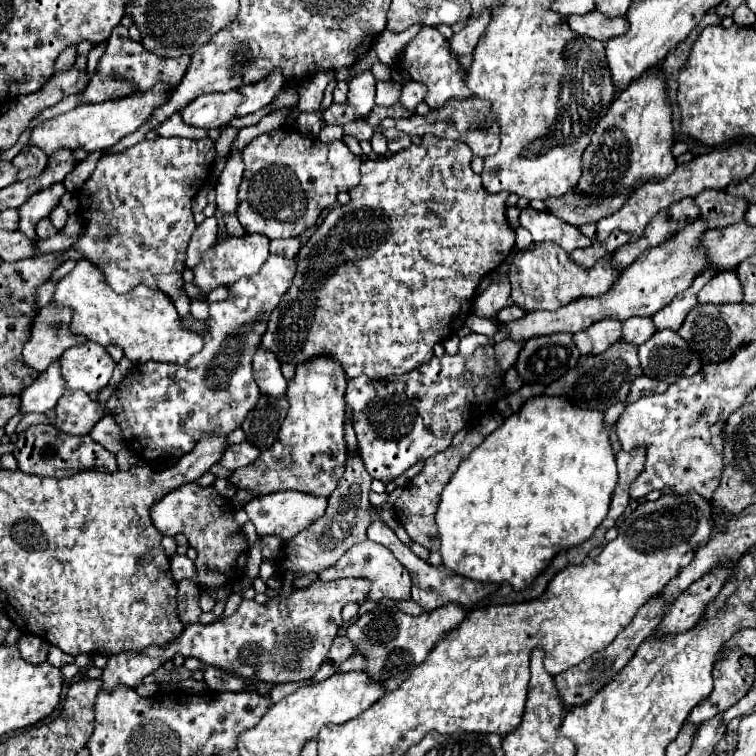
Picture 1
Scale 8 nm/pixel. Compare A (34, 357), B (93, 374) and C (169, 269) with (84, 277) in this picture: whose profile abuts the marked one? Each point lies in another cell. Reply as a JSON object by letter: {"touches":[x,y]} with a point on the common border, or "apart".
{"A":{"touches":[69,321]},"B":{"touches":[96,342]},"C":{"touches":[133,287]}}

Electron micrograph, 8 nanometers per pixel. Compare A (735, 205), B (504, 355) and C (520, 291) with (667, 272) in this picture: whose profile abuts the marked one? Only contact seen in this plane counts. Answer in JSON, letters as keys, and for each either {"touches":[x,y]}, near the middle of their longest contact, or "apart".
{"A":{"touches":[704,223]},"B":{"touches":[515,340]},"C":{"touches":[576,299]}}

